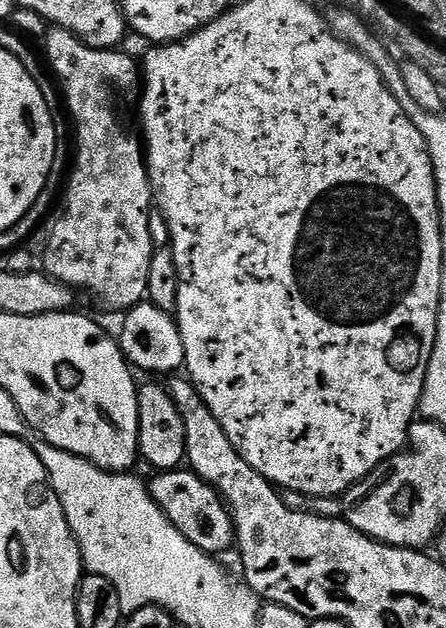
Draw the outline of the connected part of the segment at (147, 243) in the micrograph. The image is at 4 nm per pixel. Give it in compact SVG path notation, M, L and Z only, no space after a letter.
M57 27L51 28L49 32L47 32L44 38L44 44L46 44L46 57L45 60L48 62L50 60L50 65L54 68L54 73L58 76L58 81L62 84L62 90L60 90L61 96L64 98L65 108L68 110L69 116L72 118L72 125L78 128L78 158L74 161L74 174L70 177L70 186L66 189L66 210L62 213L62 218L59 219L58 222L54 225L54 230L50 233L50 242L46 245L46 257L44 253L44 269L49 276L53 277L55 281L61 283L61 285L69 285L71 289L75 291L81 291L83 289L86 293L94 293L94 297L99 301L100 304L103 305L106 309L122 309L121 311L129 311L134 308L135 305L142 304L143 301L147 300L146 292L148 291L148 267L152 267L152 255L154 254L154 250L156 248L156 242L154 242L154 237L150 234L150 209L152 213L152 206L154 205L154 189L150 185L150 176L148 175L148 171L146 170L146 154L144 152L143 142L140 140L139 134L136 132L136 106L140 101L140 65L136 60L133 61L132 58L129 57L128 54L122 53L123 51L115 51L113 49L93 49L90 45L85 45L83 41L79 37L75 37L73 33L69 33L66 29L59 29Z

